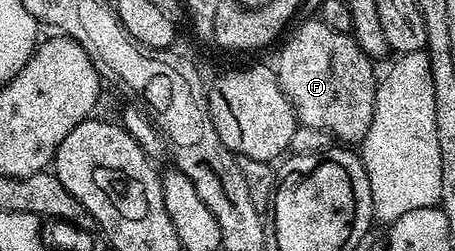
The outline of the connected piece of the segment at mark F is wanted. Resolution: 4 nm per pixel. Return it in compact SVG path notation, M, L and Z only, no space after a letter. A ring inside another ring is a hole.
M318 19L305 22L280 47L279 54L273 62L275 78L293 107L296 122L305 128L317 128L329 132L339 143L351 143L347 141L359 143L369 131L369 125L373 120L377 86L377 75L375 77L375 69L371 65L374 65L372 58L361 51L351 33L333 31L333 27L325 27L325 23Z

